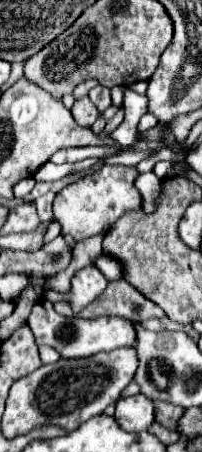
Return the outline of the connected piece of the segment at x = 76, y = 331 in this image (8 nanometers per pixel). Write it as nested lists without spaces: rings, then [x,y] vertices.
[[[40,299],[28,317],[28,327],[34,333],[36,345],[50,345],[54,347],[64,359],[78,359],[90,357],[102,351],[112,351],[118,347],[136,345],[136,331],[130,321],[122,317],[98,317],[98,319],[68,319],[54,311],[54,305],[46,299]]]

